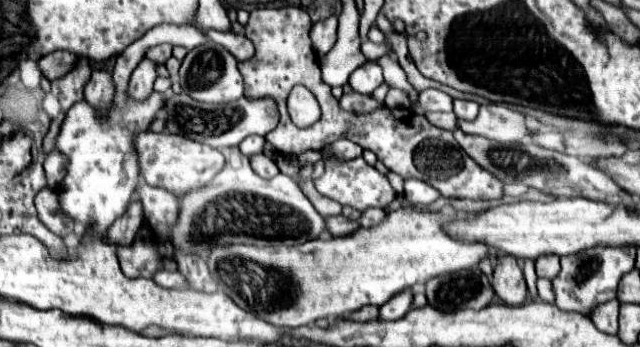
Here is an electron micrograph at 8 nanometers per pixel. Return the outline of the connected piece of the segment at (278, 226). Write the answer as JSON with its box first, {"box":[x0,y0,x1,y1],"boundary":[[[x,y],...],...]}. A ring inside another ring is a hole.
{"box":[168,146,324,256],"boundary":[[[236,146],[224,148],[222,154],[226,156],[226,166],[222,168],[222,172],[218,172],[218,176],[210,184],[190,190],[180,198],[178,218],[168,228],[168,238],[174,246],[174,252],[204,256],[216,244],[248,244],[258,248],[294,246],[294,244],[304,244],[306,240],[314,240],[324,232],[324,218],[314,210],[310,200],[304,196],[298,184],[290,180],[290,176],[278,174],[272,180],[262,180],[258,174],[254,174],[254,170],[250,168],[250,160]]]}

